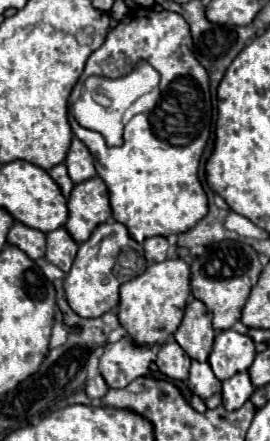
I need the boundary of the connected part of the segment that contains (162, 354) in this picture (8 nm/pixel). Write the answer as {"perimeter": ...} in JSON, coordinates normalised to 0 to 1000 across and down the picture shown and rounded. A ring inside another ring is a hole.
{"perimeter":[[[615,776],[585,794],[578,830],[637,862],[689,862],[704,834],[704,807],[659,785],[659,776]]]}

